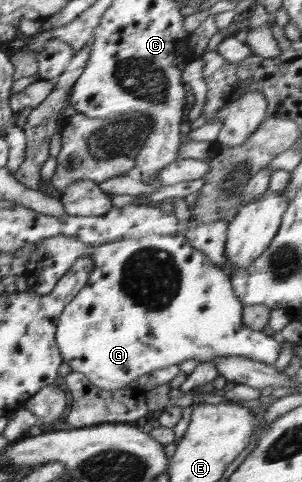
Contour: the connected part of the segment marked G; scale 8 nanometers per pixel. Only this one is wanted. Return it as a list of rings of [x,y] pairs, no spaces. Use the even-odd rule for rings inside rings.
[[[155,233],[138,239],[119,239],[108,242],[107,244],[101,244],[101,246],[83,242],[83,240],[76,236],[59,235],[51,237],[50,239],[44,239],[30,254],[28,265],[23,275],[27,280],[29,289],[42,295],[51,294],[51,292],[55,290],[55,287],[58,286],[59,281],[75,266],[75,263],[79,262],[79,259],[83,258],[85,255],[91,255],[93,260],[97,262],[97,268],[95,268],[93,274],[91,274],[89,284],[75,297],[75,300],[62,314],[58,326],[58,343],[59,347],[62,348],[65,362],[71,366],[72,370],[87,374],[95,385],[113,391],[115,389],[129,387],[129,384],[131,384],[133,380],[139,380],[143,378],[143,376],[151,374],[153,370],[181,365],[189,359],[199,359],[199,362],[205,363],[213,362],[213,359],[219,357],[241,355],[273,365],[277,358],[279,358],[281,345],[278,342],[278,338],[270,332],[255,331],[247,327],[245,321],[242,319],[245,305],[242,303],[241,298],[234,292],[233,281],[230,279],[227,272],[219,268],[206,253],[199,251],[199,249],[196,249],[191,244],[188,234],[183,236],[183,234],[160,235]]]

